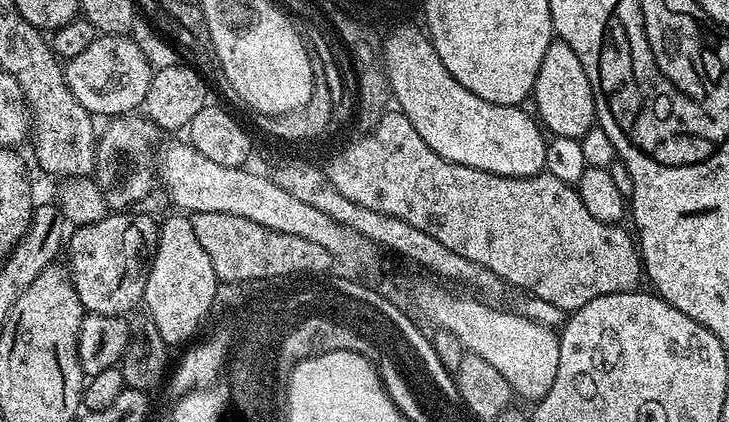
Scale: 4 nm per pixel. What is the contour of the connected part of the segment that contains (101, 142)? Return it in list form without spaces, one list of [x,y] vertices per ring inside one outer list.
[[[140,114],[118,116],[105,124],[108,125],[102,128],[98,136],[98,167],[94,176],[105,189],[111,190],[116,184],[117,192],[107,193],[108,202],[113,209],[124,210],[129,207],[127,204],[138,203],[140,196],[148,192],[147,184],[154,180],[154,160],[151,155],[148,157],[148,143],[158,135],[158,129],[151,120]]]

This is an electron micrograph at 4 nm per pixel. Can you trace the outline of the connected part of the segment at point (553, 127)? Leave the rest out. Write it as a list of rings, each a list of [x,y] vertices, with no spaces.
[[[559,38],[553,39],[546,50],[536,79],[535,100],[536,108],[540,111],[539,123],[553,137],[565,136],[580,140],[596,124],[596,103],[592,97],[592,87],[582,70],[582,62],[578,62],[578,54],[570,50],[566,41]]]

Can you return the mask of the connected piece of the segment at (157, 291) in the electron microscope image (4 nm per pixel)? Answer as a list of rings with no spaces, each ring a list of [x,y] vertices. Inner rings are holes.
[[[183,213],[161,221],[156,247],[160,254],[152,271],[150,284],[145,284],[142,302],[150,302],[156,322],[167,339],[167,343],[176,344],[197,335],[198,328],[192,324],[184,324],[184,320],[197,320],[199,324],[207,317],[206,314],[216,304],[215,290],[217,280],[212,275],[210,254],[202,249],[198,242],[197,232],[191,219]]]

